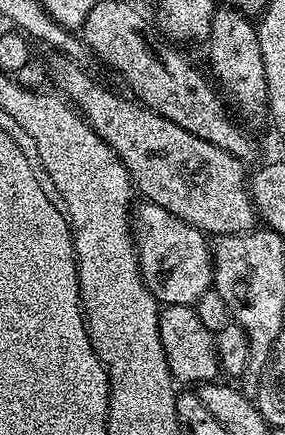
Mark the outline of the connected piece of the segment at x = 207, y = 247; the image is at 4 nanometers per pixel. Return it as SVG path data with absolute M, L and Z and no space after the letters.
M141 200L134 209L132 236L144 285L161 306L195 306L196 300L207 289L213 288L212 245L201 229L195 229L190 223L178 219L178 215L170 215L166 207Z

